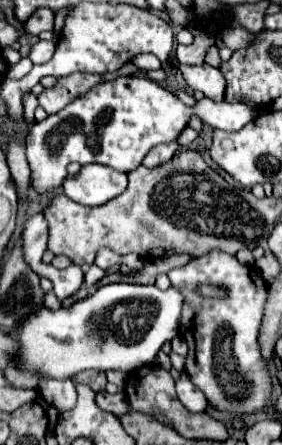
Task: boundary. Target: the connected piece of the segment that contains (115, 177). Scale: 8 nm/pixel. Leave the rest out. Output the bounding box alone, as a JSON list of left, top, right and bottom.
[62,165,126,207]

